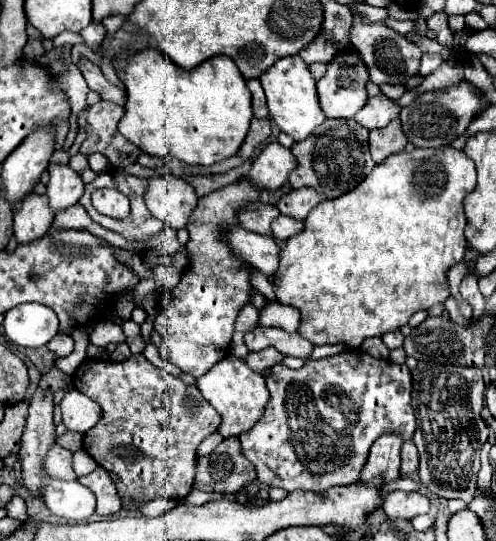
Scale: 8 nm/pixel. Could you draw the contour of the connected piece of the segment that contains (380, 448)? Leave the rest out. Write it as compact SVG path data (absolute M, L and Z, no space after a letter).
M383 435L383 439L377 439L369 451L369 459L361 471L359 481L369 483L375 477L379 477L383 483L391 483L399 479L401 443L403 441L397 435Z

